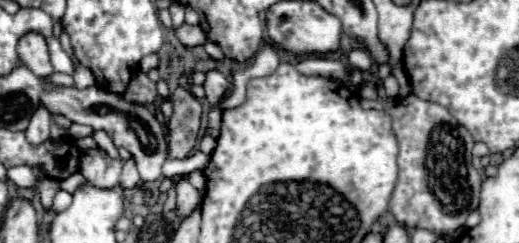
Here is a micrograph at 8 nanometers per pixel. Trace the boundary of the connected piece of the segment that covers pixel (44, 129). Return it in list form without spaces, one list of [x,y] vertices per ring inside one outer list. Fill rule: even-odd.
[[[36,108],[34,116],[30,118],[30,124],[26,128],[26,138],[30,144],[40,144],[48,140],[52,126],[52,114],[46,112],[46,108]]]

